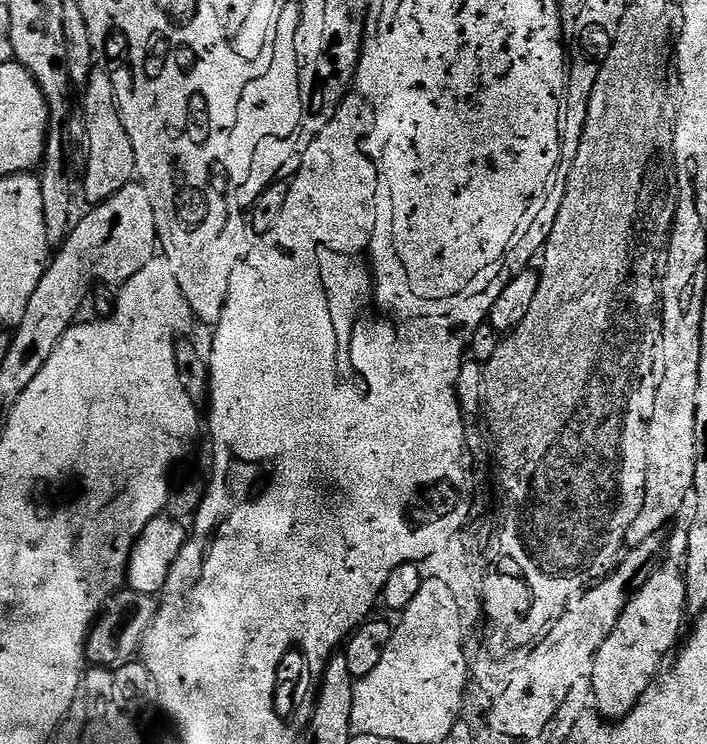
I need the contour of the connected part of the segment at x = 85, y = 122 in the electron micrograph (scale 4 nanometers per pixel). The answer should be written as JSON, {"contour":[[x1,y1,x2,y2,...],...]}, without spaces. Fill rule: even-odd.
{"contour":[[93,71,87,84,83,85,84,112,82,111,82,128,88,131,88,165,82,168,82,196,95,206,108,200,118,190,133,183,136,176,136,159,134,146,130,142,130,134,126,134,126,126,122,126,120,111,116,105,114,82,111,71]]}

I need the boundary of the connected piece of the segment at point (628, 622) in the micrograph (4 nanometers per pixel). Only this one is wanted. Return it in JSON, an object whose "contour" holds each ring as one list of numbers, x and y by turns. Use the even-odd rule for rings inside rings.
{"contour":[[677,565,662,568,663,566,657,567,646,584,628,601,614,630,610,631,593,658,590,681,592,680,592,696,596,699,595,711,609,722,619,722,630,714,630,710,634,710,636,703,644,697,646,690,657,679,661,671,660,663,667,658,668,651,677,647,676,639,679,638,680,627,684,624,684,614,688,612,688,591,683,571]]}

